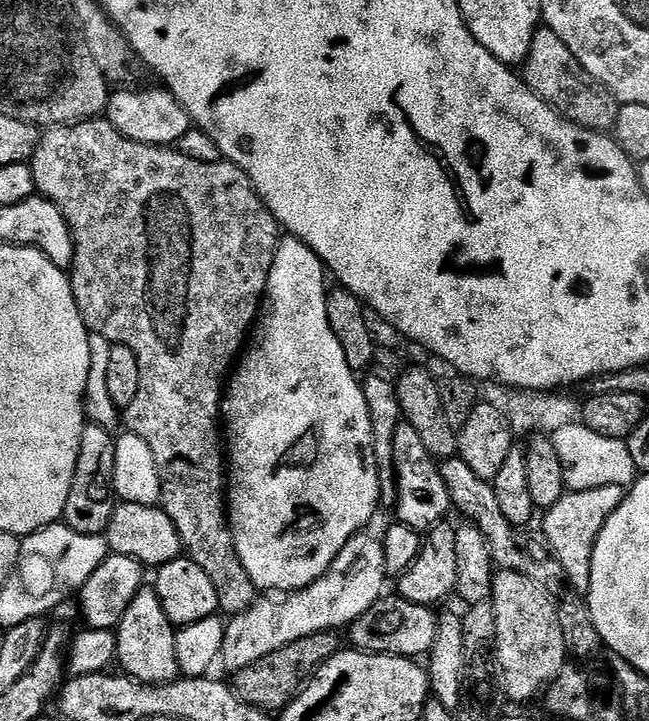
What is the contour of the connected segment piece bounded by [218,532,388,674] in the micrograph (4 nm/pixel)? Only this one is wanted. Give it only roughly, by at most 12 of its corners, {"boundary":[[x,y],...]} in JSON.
{"boundary":[[359,532],[326,574],[261,595],[224,624],[234,674],[383,595],[383,541]]}

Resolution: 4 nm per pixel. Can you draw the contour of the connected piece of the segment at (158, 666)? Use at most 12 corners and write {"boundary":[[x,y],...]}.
{"boundary":[[155,587],[126,607],[116,660],[139,684],[181,675]]}

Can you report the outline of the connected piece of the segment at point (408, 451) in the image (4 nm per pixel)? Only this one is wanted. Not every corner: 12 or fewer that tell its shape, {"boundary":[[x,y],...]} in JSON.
{"boundary":[[396,427],[395,519],[421,534],[447,517],[437,457]]}

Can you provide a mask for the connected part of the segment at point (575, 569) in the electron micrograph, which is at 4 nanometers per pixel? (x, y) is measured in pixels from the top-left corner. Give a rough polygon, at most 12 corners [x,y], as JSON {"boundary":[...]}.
{"boundary":[[618,486],[565,493],[543,539],[566,580],[589,588],[593,547],[626,495]]}

